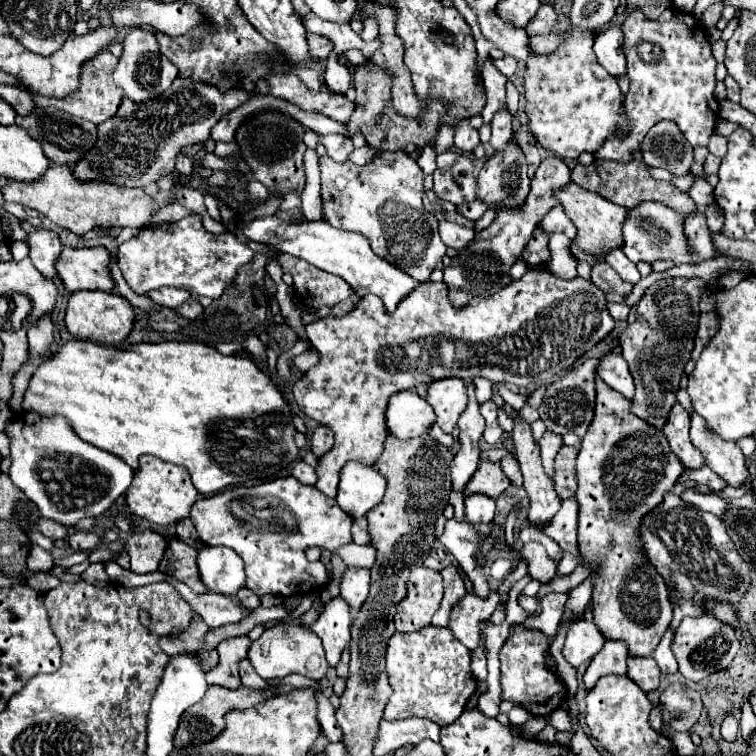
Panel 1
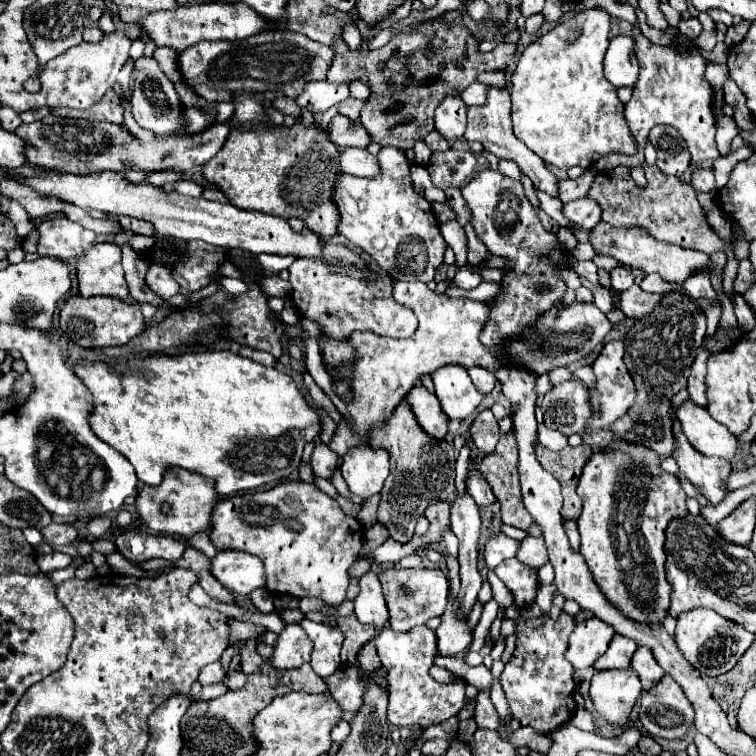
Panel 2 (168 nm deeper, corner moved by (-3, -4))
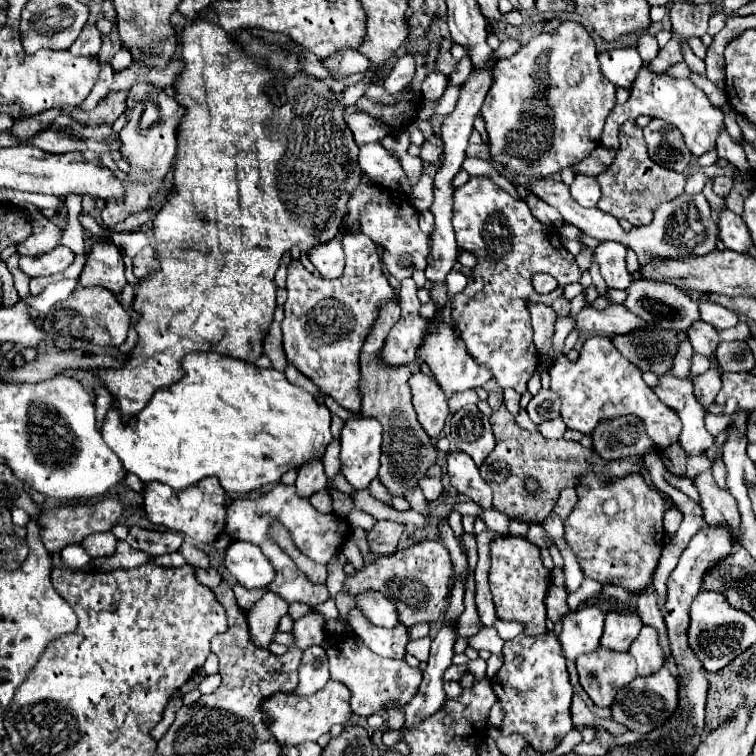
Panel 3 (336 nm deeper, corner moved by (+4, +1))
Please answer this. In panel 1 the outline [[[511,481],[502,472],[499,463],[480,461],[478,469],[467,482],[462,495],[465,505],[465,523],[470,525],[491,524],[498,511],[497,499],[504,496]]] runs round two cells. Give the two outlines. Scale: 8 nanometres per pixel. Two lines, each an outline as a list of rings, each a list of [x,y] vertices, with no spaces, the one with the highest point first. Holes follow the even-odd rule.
[[[480,461],[478,469],[467,482],[462,495],[473,496],[474,493],[481,493],[488,498],[493,498],[495,502],[499,497],[504,496],[504,491],[509,488],[511,481],[508,476],[502,472],[499,463]]]
[[[474,493],[473,496],[465,496],[464,505],[465,523],[484,525],[495,521],[495,513],[497,513],[498,507],[493,498],[488,498],[481,493]]]

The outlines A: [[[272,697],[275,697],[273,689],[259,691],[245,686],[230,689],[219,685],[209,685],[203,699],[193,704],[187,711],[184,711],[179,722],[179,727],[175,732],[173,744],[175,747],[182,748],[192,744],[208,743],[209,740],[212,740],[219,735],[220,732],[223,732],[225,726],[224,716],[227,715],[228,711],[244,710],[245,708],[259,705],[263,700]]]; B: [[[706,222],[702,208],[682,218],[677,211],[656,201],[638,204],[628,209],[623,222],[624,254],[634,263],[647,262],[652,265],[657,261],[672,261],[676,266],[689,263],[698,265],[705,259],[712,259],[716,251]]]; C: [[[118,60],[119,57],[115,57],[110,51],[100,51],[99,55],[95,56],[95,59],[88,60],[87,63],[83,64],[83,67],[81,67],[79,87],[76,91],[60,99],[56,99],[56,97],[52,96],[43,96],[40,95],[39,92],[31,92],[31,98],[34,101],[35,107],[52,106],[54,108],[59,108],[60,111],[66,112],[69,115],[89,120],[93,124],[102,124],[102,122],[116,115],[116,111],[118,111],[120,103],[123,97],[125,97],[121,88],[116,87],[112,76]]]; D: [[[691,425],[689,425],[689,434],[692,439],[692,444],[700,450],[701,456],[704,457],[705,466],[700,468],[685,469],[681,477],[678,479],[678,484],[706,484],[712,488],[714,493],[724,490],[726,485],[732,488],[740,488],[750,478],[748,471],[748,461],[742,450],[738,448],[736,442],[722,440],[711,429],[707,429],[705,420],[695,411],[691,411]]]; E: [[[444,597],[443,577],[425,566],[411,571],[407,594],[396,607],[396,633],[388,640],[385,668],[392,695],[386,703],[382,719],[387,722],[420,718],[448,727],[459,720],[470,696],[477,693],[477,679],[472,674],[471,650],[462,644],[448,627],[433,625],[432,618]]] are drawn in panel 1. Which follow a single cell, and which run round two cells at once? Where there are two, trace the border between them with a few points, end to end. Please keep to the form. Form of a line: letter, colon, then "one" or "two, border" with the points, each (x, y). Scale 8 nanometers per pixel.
A: one
B: two, border (685, 218), (683, 233), (692, 250), (691, 262)
C: one
D: two, border (705, 466), (707, 465), (725, 485)
E: two, border (431, 623), (416, 631), (396, 631)

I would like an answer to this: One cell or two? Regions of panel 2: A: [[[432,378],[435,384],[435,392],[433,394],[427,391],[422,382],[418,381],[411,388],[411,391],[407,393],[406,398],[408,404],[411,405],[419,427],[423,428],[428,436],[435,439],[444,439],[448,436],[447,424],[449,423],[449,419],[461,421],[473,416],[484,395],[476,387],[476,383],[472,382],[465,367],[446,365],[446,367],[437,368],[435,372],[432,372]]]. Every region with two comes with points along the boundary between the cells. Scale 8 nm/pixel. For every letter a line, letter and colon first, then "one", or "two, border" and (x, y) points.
A: two, border (434, 392), (439, 407), (448, 419)

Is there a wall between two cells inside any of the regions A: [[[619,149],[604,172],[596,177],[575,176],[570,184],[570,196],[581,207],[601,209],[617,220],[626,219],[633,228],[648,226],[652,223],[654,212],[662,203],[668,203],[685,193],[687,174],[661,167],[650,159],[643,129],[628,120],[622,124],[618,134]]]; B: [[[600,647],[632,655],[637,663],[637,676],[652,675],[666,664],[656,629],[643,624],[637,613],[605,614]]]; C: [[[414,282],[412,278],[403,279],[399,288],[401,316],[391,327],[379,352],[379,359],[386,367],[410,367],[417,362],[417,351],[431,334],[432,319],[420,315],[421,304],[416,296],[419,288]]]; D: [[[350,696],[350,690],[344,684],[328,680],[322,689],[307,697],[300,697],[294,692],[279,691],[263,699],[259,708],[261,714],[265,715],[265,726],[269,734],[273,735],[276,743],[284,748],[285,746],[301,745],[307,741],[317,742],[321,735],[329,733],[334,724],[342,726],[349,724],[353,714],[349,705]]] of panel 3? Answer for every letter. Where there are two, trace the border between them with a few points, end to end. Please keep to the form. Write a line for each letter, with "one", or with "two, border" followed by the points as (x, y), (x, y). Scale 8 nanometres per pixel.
A: two, border (596, 177), (596, 182), (600, 188), (597, 206)
B: two, border (643, 624), (631, 641), (627, 652)
C: one
D: one

